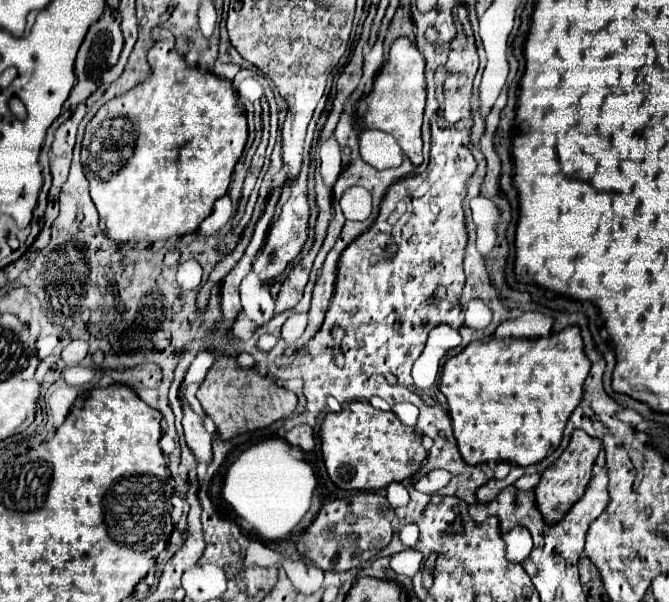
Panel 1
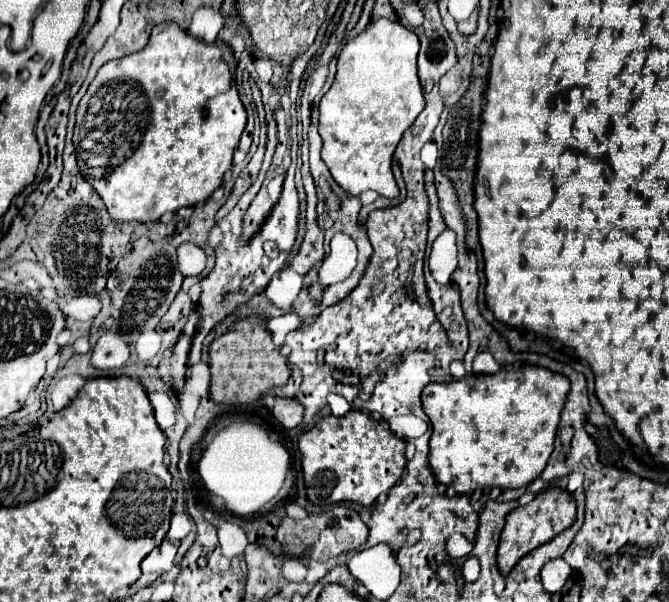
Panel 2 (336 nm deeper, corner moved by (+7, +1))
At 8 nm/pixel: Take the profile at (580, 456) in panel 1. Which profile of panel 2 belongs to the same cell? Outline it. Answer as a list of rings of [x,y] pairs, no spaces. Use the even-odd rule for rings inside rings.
[[[547,487],[541,493],[535,495],[535,499],[531,503],[527,503],[525,507],[517,507],[507,515],[507,523],[501,531],[501,543],[499,543],[499,551],[497,551],[497,565],[501,573],[509,573],[517,561],[537,549],[539,545],[551,541],[557,533],[561,533],[563,529],[571,527],[575,521],[575,499],[567,489],[559,489],[559,487]]]

